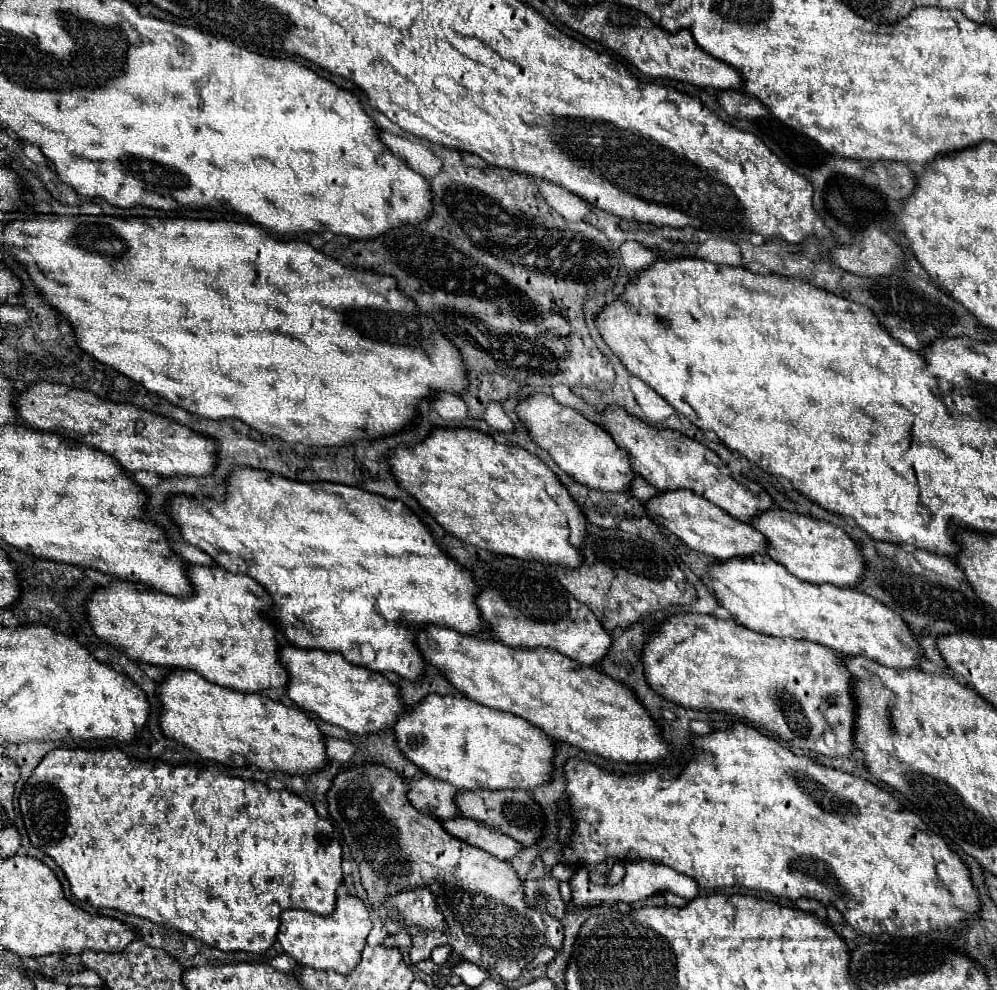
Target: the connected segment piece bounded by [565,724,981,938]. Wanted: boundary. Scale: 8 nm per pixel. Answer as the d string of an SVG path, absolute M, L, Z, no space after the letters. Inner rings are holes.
M735 724L731 730L693 738L692 747L695 752L693 744L699 748L699 752L685 766L683 774L672 776L672 766L659 766L652 769L651 772L627 774L627 776L617 776L617 774L605 770L605 780L609 780L609 784L601 784L601 792L597 792L597 788L589 788L589 776L585 776L585 772L573 774L573 768L581 768L581 764L585 764L585 760L571 758L565 766L565 776L569 780L567 792L569 792L577 832L573 836L569 850L565 848L565 856L567 856L569 864L577 866L577 860L579 860L579 864L587 864L587 862L597 864L597 862L607 860L609 856L615 856L619 860L645 858L645 860L655 860L659 864L665 864L665 866L673 868L675 872L693 878L701 888L745 886L745 888L763 890L763 892L775 894L779 898L789 898L789 900L813 898L813 900L819 900L823 906L839 906L841 904L843 918L853 926L853 930L857 934L867 934L867 936L891 934L897 938L913 938L913 936L935 932L935 930L961 932L965 922L969 920L969 916L979 914L979 910L981 910L979 892L971 880L971 872L969 872L967 864L963 862L963 858L955 850L951 850L941 836L937 836L933 830L929 830L929 826L919 816L915 816L909 810L903 810L899 806L899 800L893 794L889 794L887 790L881 790L873 782L857 778L853 774L847 774L847 772L841 772L835 768L827 768L807 756L795 756L793 752L783 748L779 742L767 738L765 734L761 734L755 728L749 728L745 724Z

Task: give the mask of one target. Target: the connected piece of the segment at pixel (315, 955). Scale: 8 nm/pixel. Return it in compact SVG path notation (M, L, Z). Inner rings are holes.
M337 896L333 914L319 916L307 910L285 910L281 914L281 926L277 940L283 950L293 956L299 964L317 968L317 970L335 970L339 974L351 972L361 958L365 938L371 932L373 924L369 918L367 906L357 896Z

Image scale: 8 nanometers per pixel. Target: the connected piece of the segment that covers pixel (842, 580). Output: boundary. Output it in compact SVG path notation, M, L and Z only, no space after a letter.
M771 508L751 522L753 528L763 532L769 540L769 556L783 564L793 576L811 584L835 584L839 588L857 588L861 576L865 574L865 558L861 548L853 538L839 526L829 522L787 512L781 508Z

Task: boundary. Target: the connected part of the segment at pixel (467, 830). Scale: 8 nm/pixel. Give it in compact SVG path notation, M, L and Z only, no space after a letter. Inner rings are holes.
M459 816L459 818L451 818L451 820L441 820L441 822L443 822L443 828L447 832L451 832L455 838L467 840L471 846L477 846L477 848L493 854L499 860L511 860L523 850L521 842L517 842L511 836L505 836L505 834L497 832L495 828L489 828L487 824L481 824L477 820Z

